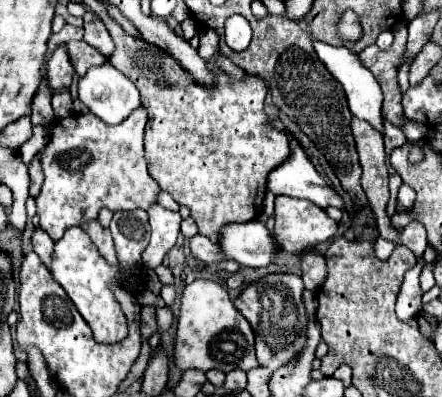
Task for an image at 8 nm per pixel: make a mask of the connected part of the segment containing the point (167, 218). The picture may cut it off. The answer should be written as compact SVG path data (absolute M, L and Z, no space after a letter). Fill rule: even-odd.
M151 206L149 210L149 224L151 224L151 242L143 252L143 266L157 268L165 254L175 246L179 236L181 216L179 212L171 212L163 206Z

